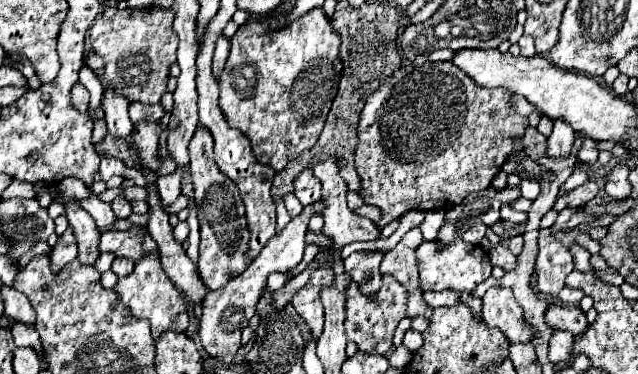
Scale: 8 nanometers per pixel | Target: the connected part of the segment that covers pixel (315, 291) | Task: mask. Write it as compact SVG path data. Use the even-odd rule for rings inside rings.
M315 270L309 282L295 292L291 304L295 306L297 314L307 322L313 336L321 334L323 328L323 304L321 304L321 288L333 280L333 272L329 270Z

